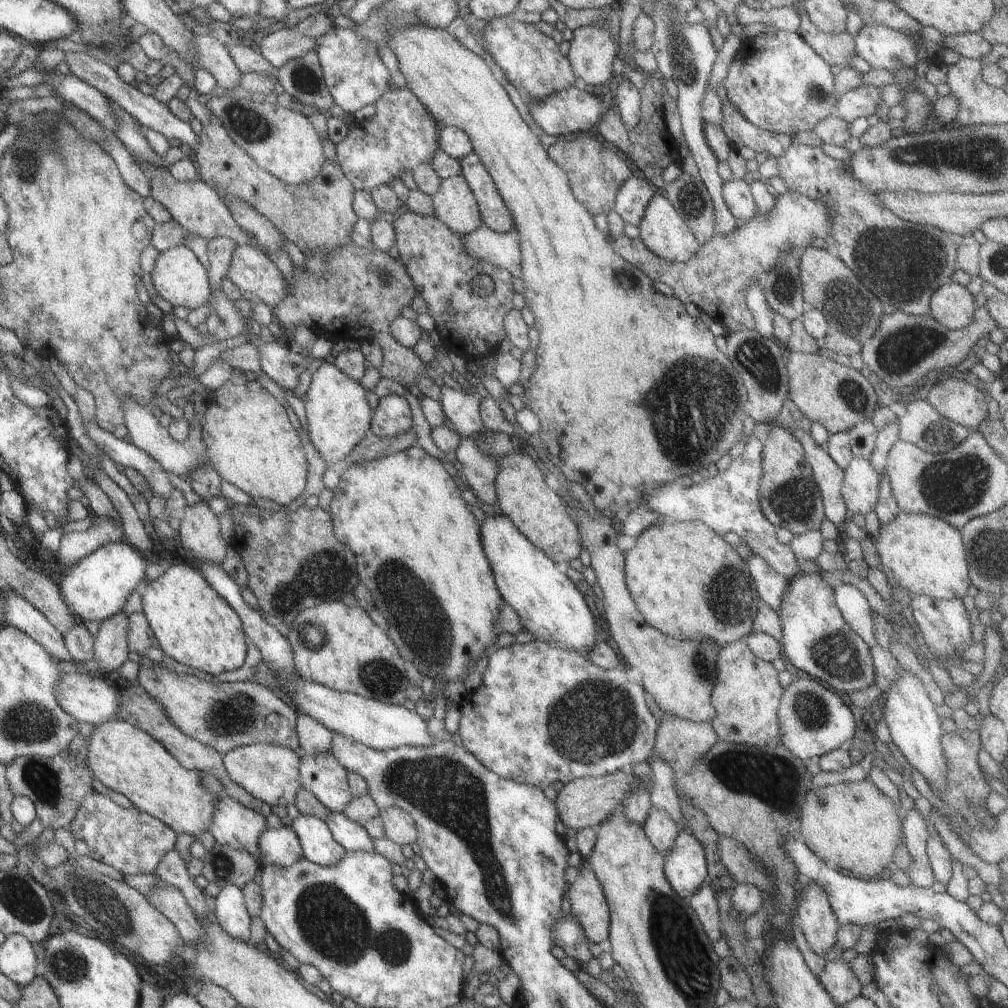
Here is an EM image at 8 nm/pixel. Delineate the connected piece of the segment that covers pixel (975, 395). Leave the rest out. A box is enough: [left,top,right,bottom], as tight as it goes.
[927,377,988,431]

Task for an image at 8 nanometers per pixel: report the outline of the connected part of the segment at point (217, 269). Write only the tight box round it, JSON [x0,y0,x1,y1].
[207,236,238,289]

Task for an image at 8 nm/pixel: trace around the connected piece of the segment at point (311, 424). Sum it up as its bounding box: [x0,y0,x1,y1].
[302,359,372,468]

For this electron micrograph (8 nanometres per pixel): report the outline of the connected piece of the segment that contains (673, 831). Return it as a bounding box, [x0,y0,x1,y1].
[644,808,680,856]

